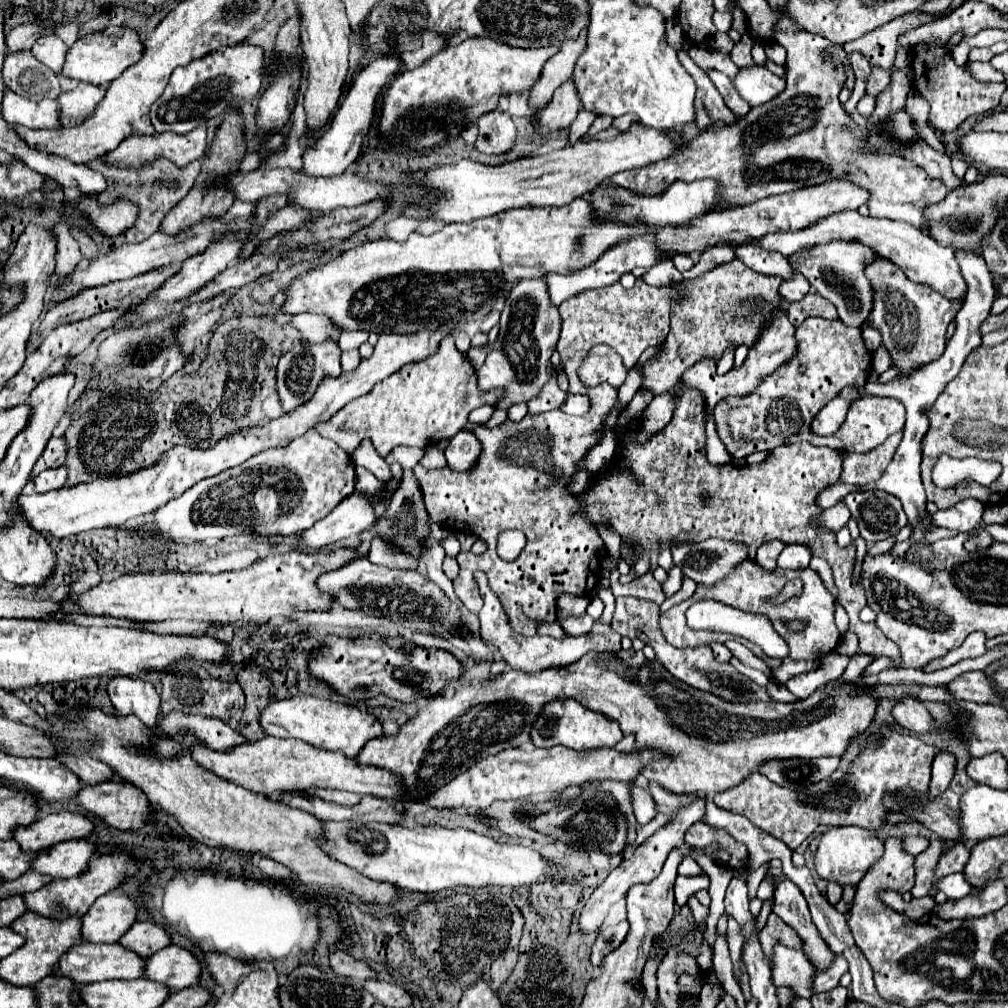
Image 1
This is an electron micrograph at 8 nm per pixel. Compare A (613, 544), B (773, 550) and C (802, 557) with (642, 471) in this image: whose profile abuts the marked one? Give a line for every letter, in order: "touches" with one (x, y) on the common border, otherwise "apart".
A: touches (613, 527)
B: touches (766, 541)
C: touches (804, 544)

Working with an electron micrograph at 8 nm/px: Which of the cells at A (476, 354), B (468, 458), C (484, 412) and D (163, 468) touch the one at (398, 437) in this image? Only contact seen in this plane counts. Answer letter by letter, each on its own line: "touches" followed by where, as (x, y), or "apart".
A: touches (470, 362)
B: touches (457, 432)
C: touches (478, 406)
D: touches (383, 380)

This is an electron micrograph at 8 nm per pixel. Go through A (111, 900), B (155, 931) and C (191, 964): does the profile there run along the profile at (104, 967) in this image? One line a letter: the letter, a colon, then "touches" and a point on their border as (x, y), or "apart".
A: touches (100, 942)
B: touches (132, 950)
C: touches (144, 968)

